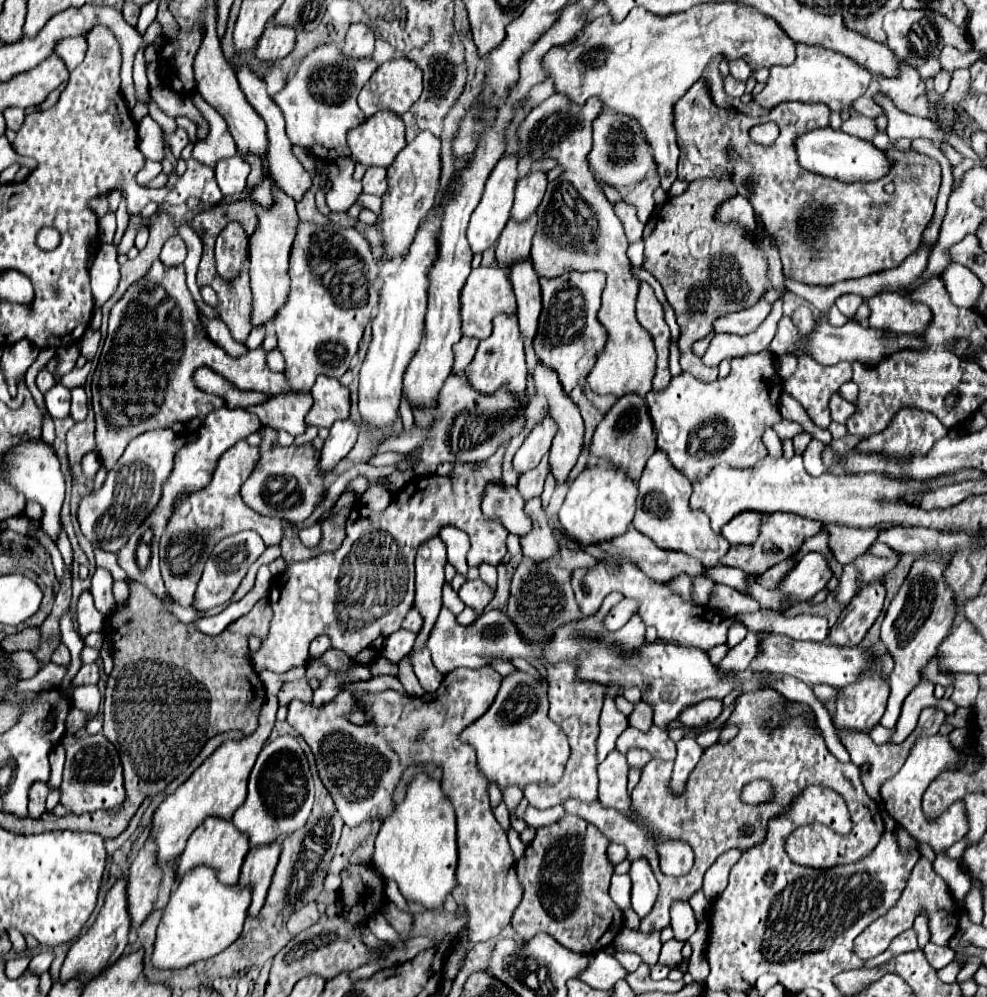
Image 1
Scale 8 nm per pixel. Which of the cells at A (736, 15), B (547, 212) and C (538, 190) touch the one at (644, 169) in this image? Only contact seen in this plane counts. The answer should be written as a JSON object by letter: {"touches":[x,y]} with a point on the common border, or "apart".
{"A":{"touches":[644,131]},"B":{"touches":[590,150]},"C":"apart"}

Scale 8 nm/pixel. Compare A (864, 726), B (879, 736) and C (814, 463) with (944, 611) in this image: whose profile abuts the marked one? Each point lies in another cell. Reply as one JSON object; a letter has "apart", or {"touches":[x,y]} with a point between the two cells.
{"A":{"touches":[886,701]},"B":{"touches":[886,727]},"C":"apart"}

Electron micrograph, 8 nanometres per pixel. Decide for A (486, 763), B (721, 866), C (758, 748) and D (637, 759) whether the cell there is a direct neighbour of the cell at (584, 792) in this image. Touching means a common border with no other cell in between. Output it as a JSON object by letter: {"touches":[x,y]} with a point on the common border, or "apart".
{"A":{"touches":[567,740]},"B":"apart","C":{"touches":[580,801]},"D":"apart"}

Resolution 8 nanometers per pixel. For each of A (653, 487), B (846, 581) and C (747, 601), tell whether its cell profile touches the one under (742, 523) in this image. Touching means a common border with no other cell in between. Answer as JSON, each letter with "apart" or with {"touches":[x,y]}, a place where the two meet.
{"A":{"touches":[725,538]},"B":"apart","C":"apart"}

